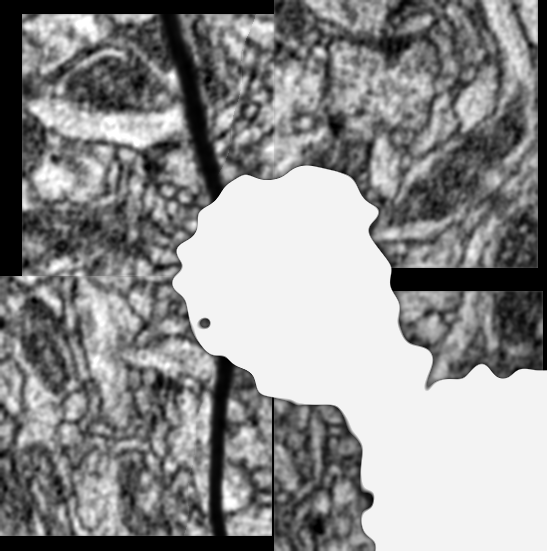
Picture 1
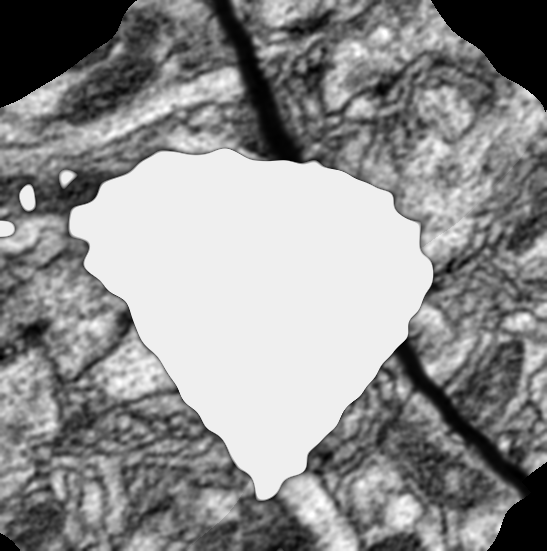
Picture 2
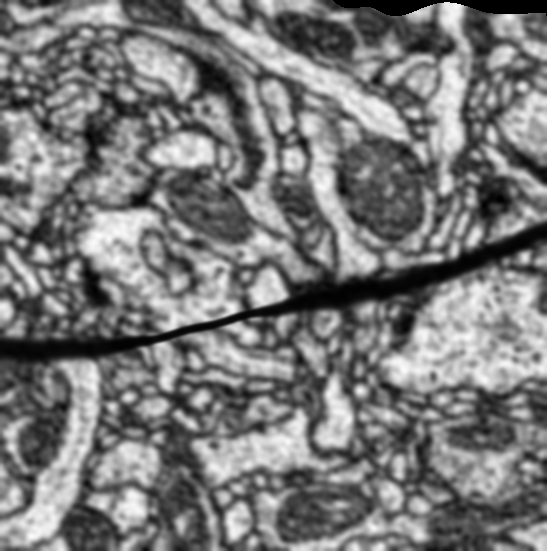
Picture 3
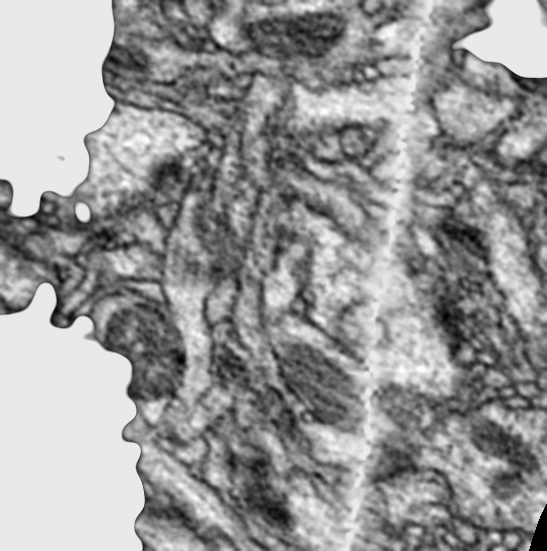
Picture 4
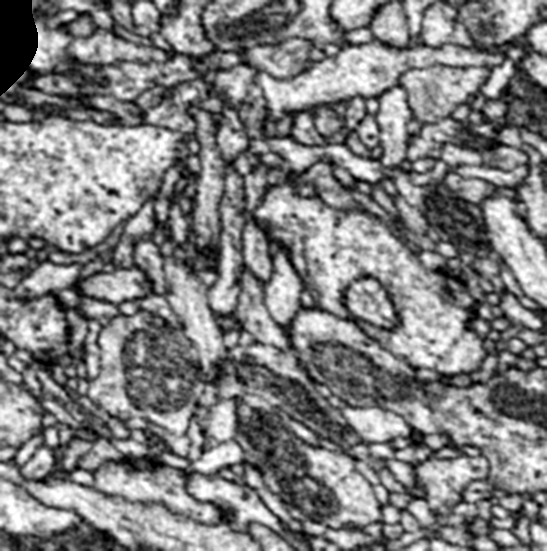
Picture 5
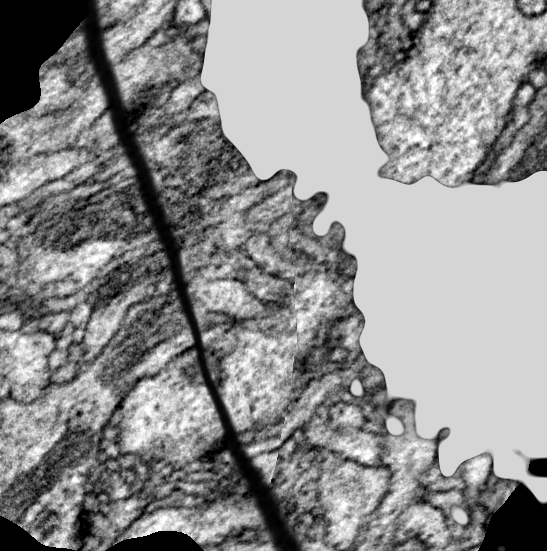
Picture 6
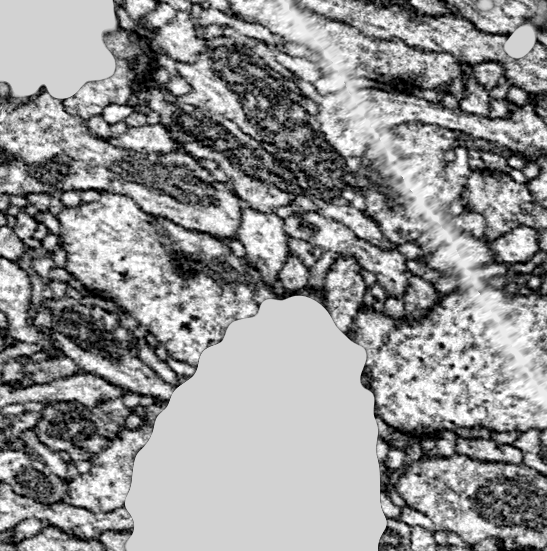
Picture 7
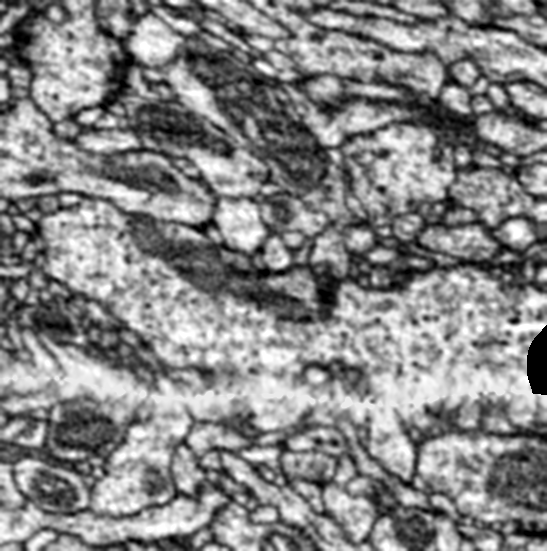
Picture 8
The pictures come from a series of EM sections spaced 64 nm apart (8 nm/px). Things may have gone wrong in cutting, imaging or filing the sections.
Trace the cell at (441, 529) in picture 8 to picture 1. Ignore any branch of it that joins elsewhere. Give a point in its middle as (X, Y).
(69, 434)

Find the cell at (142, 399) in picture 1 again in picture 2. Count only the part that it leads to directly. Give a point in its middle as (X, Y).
(464, 273)

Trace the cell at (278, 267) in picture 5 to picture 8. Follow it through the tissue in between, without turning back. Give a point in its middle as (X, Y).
(239, 221)

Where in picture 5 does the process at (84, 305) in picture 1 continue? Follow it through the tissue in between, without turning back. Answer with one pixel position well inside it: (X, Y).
(364, 71)

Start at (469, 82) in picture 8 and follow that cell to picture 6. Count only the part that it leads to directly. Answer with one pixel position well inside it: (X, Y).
(190, 11)

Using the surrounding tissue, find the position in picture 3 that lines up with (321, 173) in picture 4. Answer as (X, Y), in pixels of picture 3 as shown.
(257, 383)

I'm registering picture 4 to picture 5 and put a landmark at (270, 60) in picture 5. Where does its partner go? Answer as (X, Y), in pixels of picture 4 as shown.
(308, 71)

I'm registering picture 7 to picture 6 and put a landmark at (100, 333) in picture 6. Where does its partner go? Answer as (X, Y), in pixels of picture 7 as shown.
(153, 140)

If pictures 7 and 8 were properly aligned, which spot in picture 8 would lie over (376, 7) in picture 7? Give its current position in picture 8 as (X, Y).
(353, 9)

